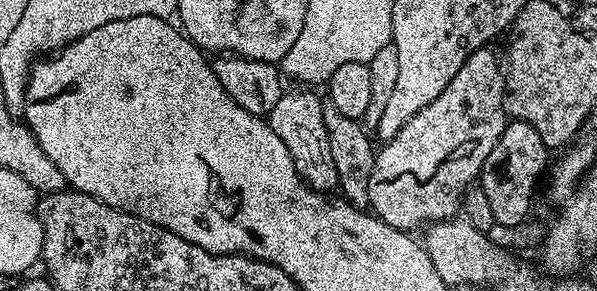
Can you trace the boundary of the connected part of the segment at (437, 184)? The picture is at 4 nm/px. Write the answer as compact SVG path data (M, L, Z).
M484 48L473 52L473 56L469 56L469 60L465 60L465 64L461 64L461 72L457 72L457 76L453 76L453 80L449 80L445 92L441 92L441 96L437 96L437 100L425 104L425 108L421 108L421 112L417 112L417 116L413 116L413 120L409 120L409 124L405 124L405 128L401 128L401 132L397 132L397 136L386 139L386 141L382 143L383 147L381 145L378 147L375 155L375 163L373 164L373 176L369 176L370 209L373 211L375 217L393 228L406 230L408 232L415 232L414 230L417 229L418 226L423 228L433 222L445 222L454 219L456 215L460 213L464 195L472 183L478 179L479 171L483 169L489 152L493 152L493 144L497 144L501 132L508 124L509 111L506 107L508 93L509 82L505 77L505 70L501 65L500 55L498 58L498 56L491 51L491 48Z

